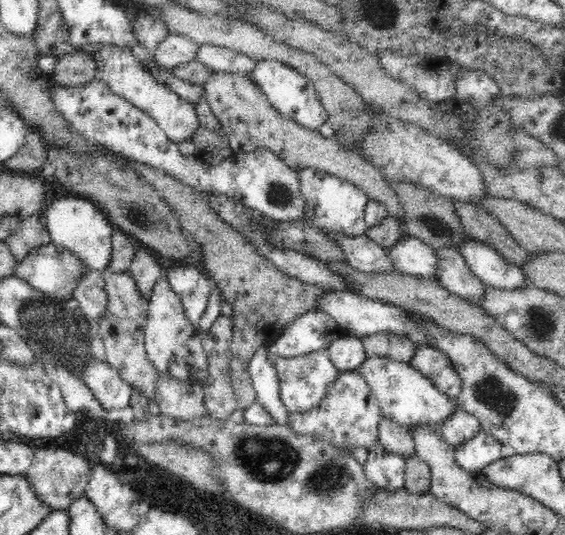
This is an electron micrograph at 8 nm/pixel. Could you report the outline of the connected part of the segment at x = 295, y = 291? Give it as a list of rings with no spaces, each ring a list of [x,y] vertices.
[[[126,157],[120,158],[120,161],[129,162],[129,168],[133,168],[141,180],[155,188],[159,196],[177,214],[182,232],[191,236],[192,240],[201,246],[205,268],[212,282],[221,291],[223,300],[233,306],[233,337],[230,343],[232,388],[237,398],[237,409],[246,410],[257,401],[257,392],[247,373],[248,363],[253,354],[258,348],[267,346],[270,341],[278,338],[282,329],[294,318],[308,311],[316,311],[317,300],[332,292],[332,289],[322,289],[317,284],[306,284],[278,270],[259,254],[243,234],[236,232],[210,208],[205,195],[186,183],[150,165],[129,161]]]

